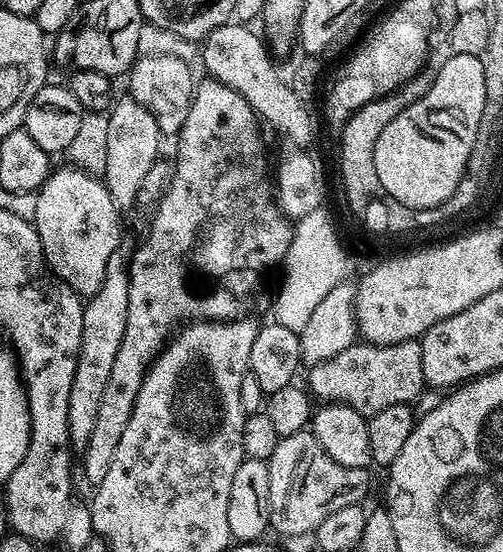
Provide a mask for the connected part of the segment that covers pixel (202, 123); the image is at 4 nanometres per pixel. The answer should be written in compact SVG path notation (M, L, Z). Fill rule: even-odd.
M213 78L203 81L203 84L201 81L195 87L188 118L184 118L184 126L176 137L178 157L172 160L170 184L153 209L154 218L142 245L138 244L133 249L130 259L128 320L124 338L121 339L120 350L113 359L108 383L101 395L96 424L80 456L80 472L86 475L90 486L104 482L108 475L108 466L112 466L116 445L120 443L120 434L124 434L124 426L128 426L128 418L132 414L136 394L140 394L146 371L166 347L175 329L183 322L249 317L262 292L262 279L266 271L274 267L277 269L283 263L292 242L295 225L278 208L276 188L272 183L272 164L266 161L266 144L258 129L260 117L229 84Z

